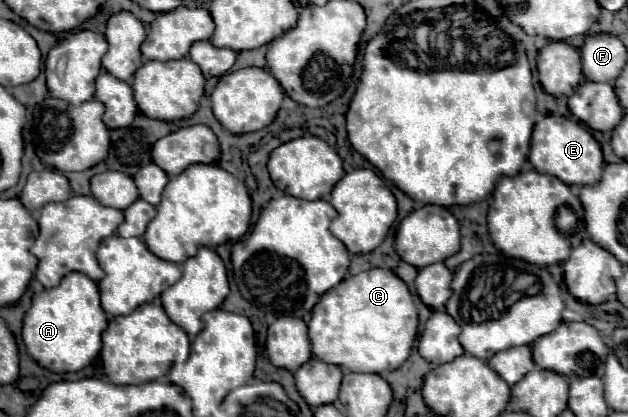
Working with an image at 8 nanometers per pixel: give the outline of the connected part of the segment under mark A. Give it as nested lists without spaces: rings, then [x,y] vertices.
[[[70,273],[58,287],[44,289],[32,297],[32,307],[24,315],[22,339],[28,355],[40,367],[54,373],[80,371],[88,367],[100,353],[100,337],[106,323],[106,313],[100,307],[98,285],[82,273]]]

